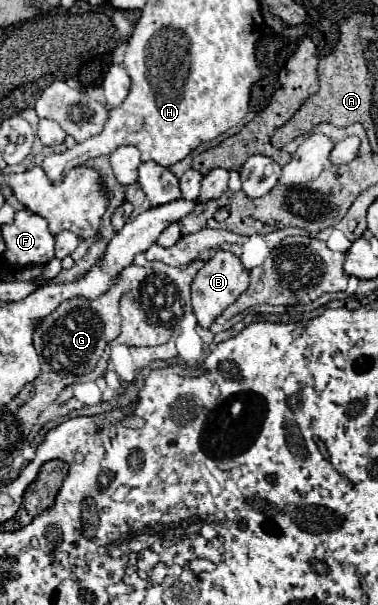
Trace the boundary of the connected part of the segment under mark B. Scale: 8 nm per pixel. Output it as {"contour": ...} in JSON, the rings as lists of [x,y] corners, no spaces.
{"contour":[[[217,250],[217,254],[205,262],[205,266],[195,274],[191,282],[191,302],[193,302],[193,314],[197,316],[199,326],[209,328],[213,320],[229,306],[233,304],[245,290],[249,288],[249,270],[241,264],[241,260],[225,250]]]}

